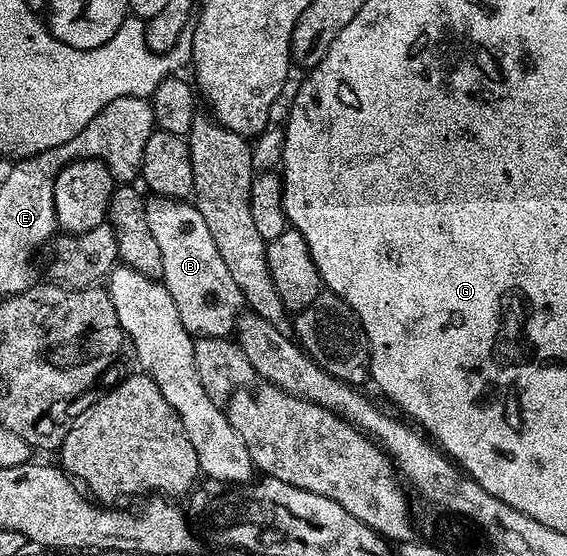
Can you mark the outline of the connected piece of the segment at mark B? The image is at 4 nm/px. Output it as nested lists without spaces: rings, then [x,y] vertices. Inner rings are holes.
[[[150,197],[146,201],[147,224],[151,228],[159,252],[163,255],[163,272],[160,281],[165,283],[167,292],[171,292],[171,300],[175,300],[175,308],[179,308],[179,320],[183,320],[183,328],[197,338],[228,338],[237,329],[237,320],[246,309],[243,292],[239,292],[239,284],[231,272],[227,272],[227,264],[219,256],[219,248],[215,248],[215,239],[207,229],[203,216],[192,201],[180,198]]]

